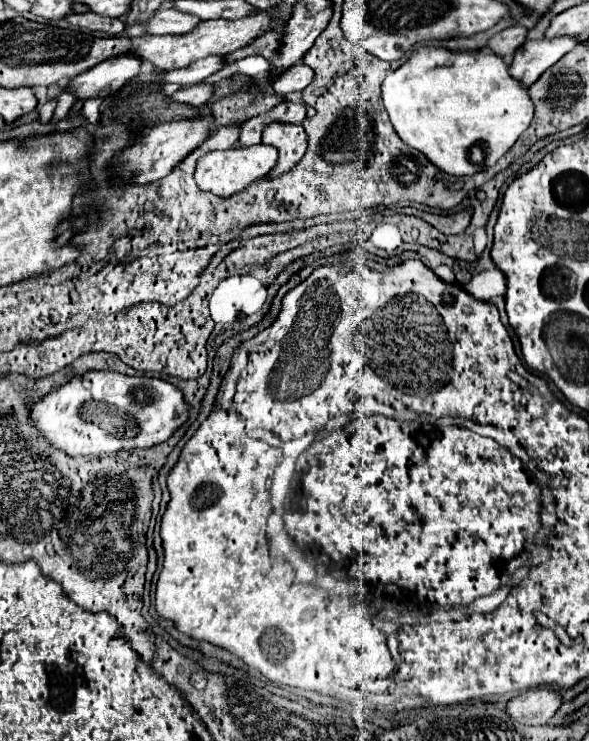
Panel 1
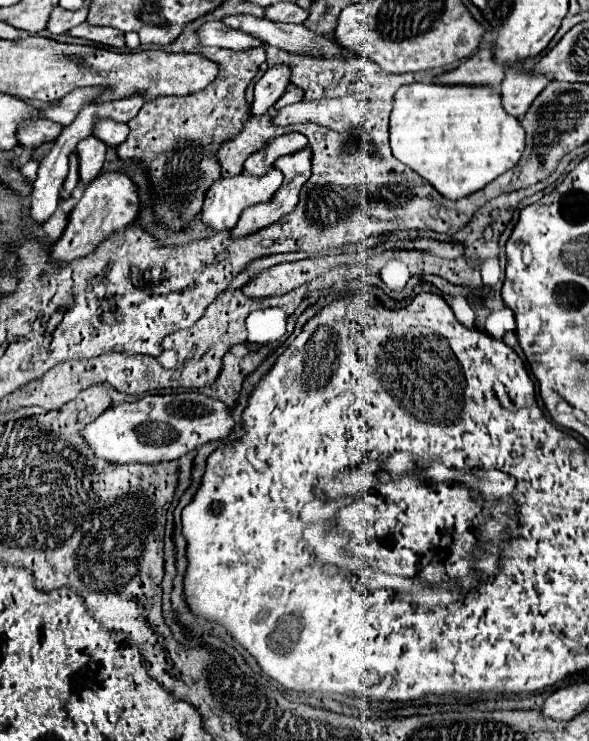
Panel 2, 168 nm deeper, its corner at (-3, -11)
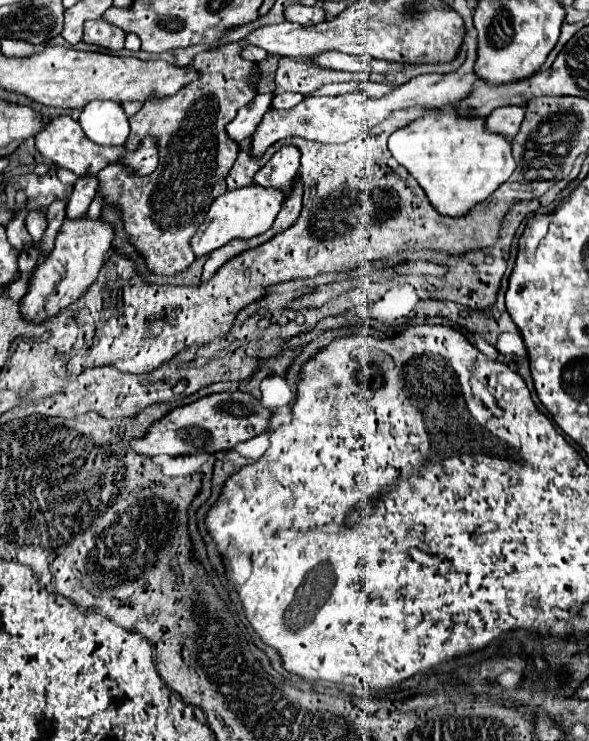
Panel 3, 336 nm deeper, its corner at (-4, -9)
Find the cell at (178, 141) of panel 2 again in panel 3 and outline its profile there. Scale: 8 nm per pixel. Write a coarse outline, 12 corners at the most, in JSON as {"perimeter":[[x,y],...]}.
{"perimeter":[[240,42],[204,50],[196,82],[130,116],[156,170],[96,174],[156,274],[194,262],[240,152],[226,126],[256,96]]}

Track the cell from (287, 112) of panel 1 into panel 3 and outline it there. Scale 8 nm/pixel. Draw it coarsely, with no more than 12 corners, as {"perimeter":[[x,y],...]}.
{"perimeter":[[286,144],[254,174],[266,188],[288,190],[298,176],[298,148]]}

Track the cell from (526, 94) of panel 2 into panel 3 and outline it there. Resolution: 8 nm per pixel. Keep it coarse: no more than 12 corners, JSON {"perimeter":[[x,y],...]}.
{"perimeter":[[500,106],[486,118],[492,132],[514,138],[526,106]]}

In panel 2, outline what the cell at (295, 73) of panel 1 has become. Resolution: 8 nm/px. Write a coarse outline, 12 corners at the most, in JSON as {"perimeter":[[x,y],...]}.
{"perimeter":[[291,86],[277,102],[275,110],[281,110],[293,102],[301,102],[301,88]]}

